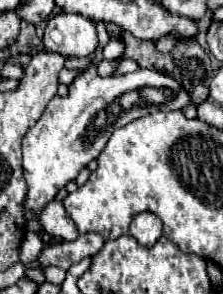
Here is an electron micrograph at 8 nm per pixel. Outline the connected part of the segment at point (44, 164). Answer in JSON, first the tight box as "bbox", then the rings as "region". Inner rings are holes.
{"bbox":[23,22,193,236],"region":[[[103,22],[97,24],[97,34],[101,42],[89,67],[69,84],[67,96],[55,96],[47,104],[47,110],[43,112],[39,122],[31,130],[27,130],[23,138],[23,176],[27,182],[27,198],[23,202],[25,224],[29,232],[35,232],[39,236],[43,232],[43,224],[39,222],[41,210],[55,200],[61,188],[75,180],[77,174],[103,152],[117,126],[129,124],[151,112],[183,110],[185,106],[193,104],[189,90],[185,90],[173,76],[159,70],[139,68],[133,74],[101,78],[97,67],[104,59],[103,46],[111,38]]]}

